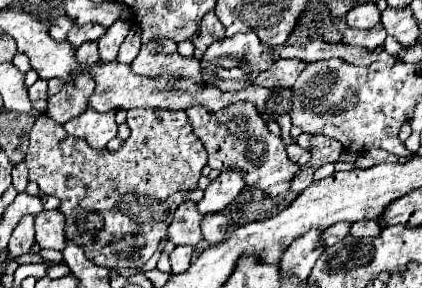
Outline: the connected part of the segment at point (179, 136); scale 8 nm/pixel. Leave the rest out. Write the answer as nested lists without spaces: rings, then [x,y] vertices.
[[[130,109],[130,137],[118,151],[92,149],[84,139],[70,137],[60,123],[40,115],[30,133],[30,149],[24,159],[30,171],[30,181],[36,181],[40,191],[60,199],[60,213],[66,217],[66,239],[84,249],[84,255],[96,265],[108,269],[140,269],[166,237],[176,207],[184,201],[184,193],[198,189],[202,167],[206,165],[206,149],[194,135],[186,111],[154,111]]]

